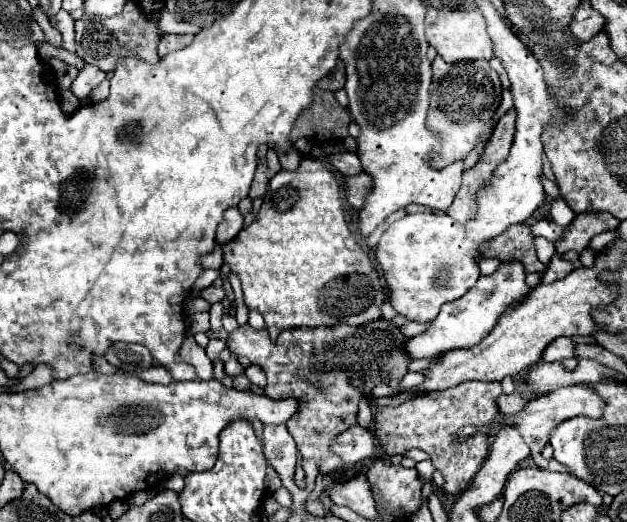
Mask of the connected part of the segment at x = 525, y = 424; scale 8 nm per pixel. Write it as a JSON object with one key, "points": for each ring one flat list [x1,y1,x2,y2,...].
{"points":[[570,385,570,387,562,387,550,395,544,397,536,397,532,401,528,401,528,409,524,409,524,413,518,413,516,417,512,417,512,425,516,425,516,429,520,431,520,435,524,435,526,445,530,447,531,455,539,468,552,472,569,472,569,469,562,464,549,464,548,460,540,455,540,449,544,447,544,443,548,443,550,439,550,431,560,423,566,421,570,417,578,417,578,415,586,415,586,417,600,417,604,409,604,401,586,385]]}

